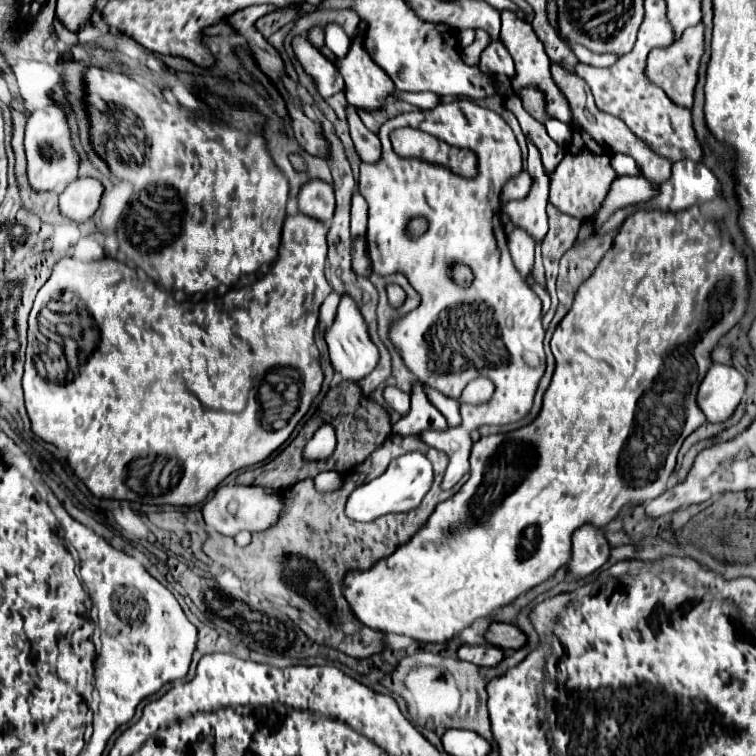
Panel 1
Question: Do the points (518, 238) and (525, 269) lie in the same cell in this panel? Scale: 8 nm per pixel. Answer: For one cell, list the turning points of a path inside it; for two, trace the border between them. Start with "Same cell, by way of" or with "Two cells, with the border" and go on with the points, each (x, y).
Same cell, by way of (524, 249)

